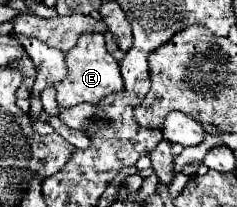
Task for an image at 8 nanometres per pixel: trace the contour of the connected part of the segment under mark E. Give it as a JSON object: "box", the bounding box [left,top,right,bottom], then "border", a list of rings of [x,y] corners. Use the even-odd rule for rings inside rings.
{"box":[54,33,124,109],"border":[[[86,33],[78,39],[74,49],[66,53],[66,65],[68,65],[68,77],[54,85],[56,89],[56,101],[62,109],[70,109],[78,103],[96,103],[104,99],[106,95],[118,93],[124,89],[124,81],[120,75],[118,61],[108,53],[104,45],[102,33]]]}

